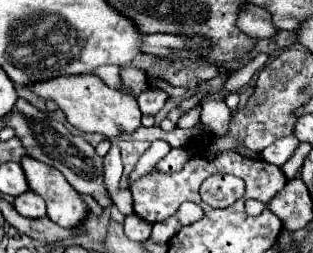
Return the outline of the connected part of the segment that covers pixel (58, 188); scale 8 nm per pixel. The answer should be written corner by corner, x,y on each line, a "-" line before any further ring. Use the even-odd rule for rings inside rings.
24,156
24,160
20,160
20,166
24,168
30,190
44,198
52,222
64,228
72,228
84,220
88,206
80,198
80,194
68,184
64,174
48,164
32,160
30,156

